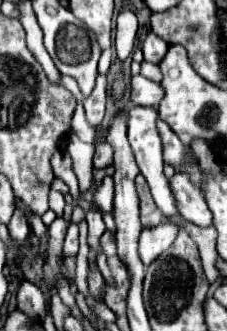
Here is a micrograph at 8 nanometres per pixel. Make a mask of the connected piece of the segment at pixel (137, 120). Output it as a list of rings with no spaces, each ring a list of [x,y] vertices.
[[[133,106],[129,110],[129,122],[127,122],[127,134],[129,134],[129,144],[131,144],[131,150],[135,154],[135,160],[137,160],[137,166],[141,170],[141,174],[147,178],[149,182],[149,188],[151,188],[151,194],[155,198],[155,204],[163,210],[165,216],[173,216],[173,214],[179,214],[177,208],[175,208],[175,198],[173,198],[173,192],[169,188],[169,182],[167,178],[163,176],[163,148],[161,148],[161,136],[157,132],[157,126],[155,126],[155,120],[157,120],[157,110],[155,108],[143,108],[143,106]]]

